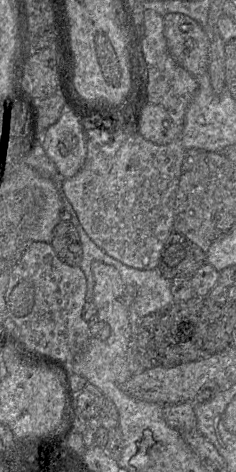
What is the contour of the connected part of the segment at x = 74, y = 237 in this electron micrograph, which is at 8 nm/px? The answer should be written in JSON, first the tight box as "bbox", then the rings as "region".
{"bbox":[51,221,82,266],"region":[[[61,221],[55,226],[51,245],[63,262],[70,266],[79,266],[82,259],[81,241],[71,221]]]}

